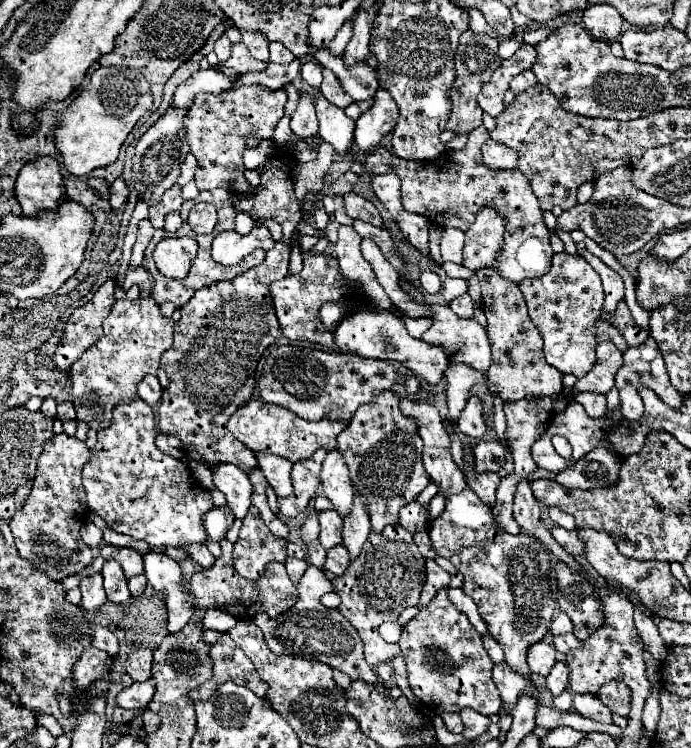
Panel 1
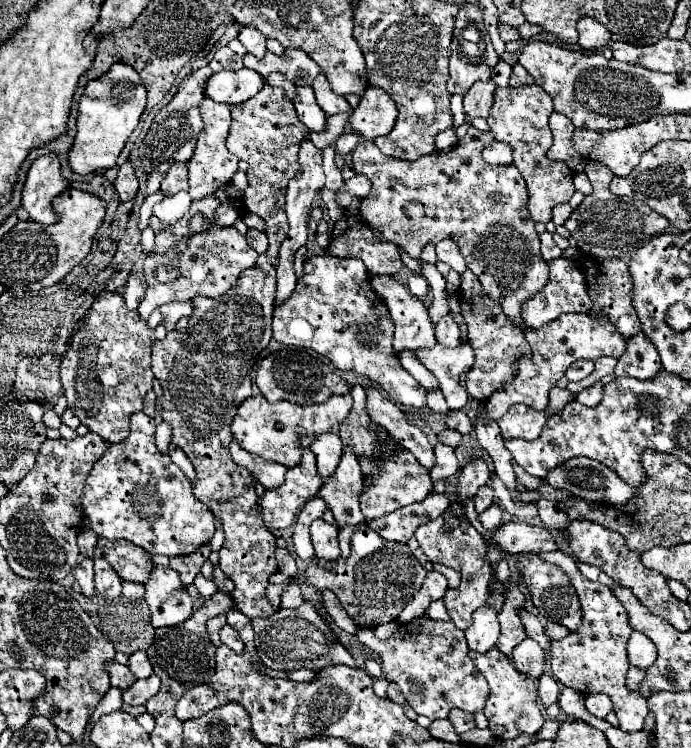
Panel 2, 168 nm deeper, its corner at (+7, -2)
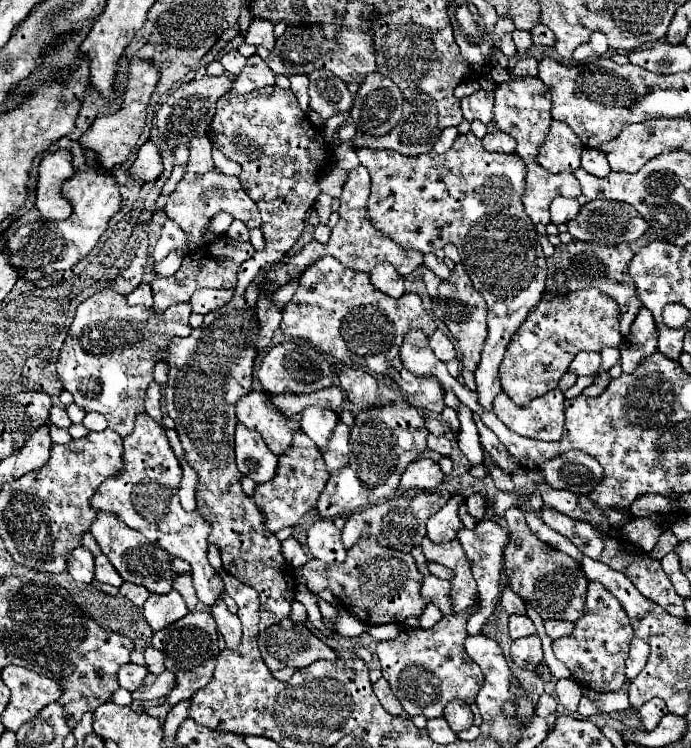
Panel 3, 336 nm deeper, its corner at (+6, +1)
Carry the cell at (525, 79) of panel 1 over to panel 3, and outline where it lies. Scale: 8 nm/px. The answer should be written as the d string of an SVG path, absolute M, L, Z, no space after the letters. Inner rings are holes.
M525 57L525 59L519 59L515 63L515 67L511 69L509 73L513 79L515 77L523 77L523 75L537 75L537 59L533 57Z

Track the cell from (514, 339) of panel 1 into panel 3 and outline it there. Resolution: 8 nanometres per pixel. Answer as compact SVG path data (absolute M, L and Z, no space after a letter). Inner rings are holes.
M461 263L455 265L449 279L441 281L437 303L433 301L433 313L449 327L453 337L459 341L459 355L461 355L461 365L463 365L461 377L463 377L465 387L475 391L473 373L475 373L475 369L479 365L479 355L481 355L481 349L483 349L485 339L487 339L487 303L473 289L471 279L467 277L467 271L465 271L465 267Z

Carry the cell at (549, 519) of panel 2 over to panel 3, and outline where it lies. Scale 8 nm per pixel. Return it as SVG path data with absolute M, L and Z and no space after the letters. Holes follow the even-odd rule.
M549 485L541 487L541 497L543 497L543 505L551 505L555 507L555 511L561 511L573 519L589 519L589 513L577 509L577 494L569 493L569 491L555 491Z

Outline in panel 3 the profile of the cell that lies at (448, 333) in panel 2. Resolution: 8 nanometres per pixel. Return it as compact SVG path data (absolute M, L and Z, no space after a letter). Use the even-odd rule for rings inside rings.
M437 329L433 335L431 335L431 349L433 353L441 359L441 361L449 361L453 359L457 353L455 353L455 347L451 343L451 339L447 337L447 333L443 329Z

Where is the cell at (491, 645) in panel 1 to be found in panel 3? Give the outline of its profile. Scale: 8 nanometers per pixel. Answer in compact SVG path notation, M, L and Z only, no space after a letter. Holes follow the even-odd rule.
M481 521L477 523L475 529L461 529L457 533L457 539L461 541L465 549L465 555L471 563L473 577L479 587L479 603L477 603L479 609L473 615L469 615L467 631L469 635L483 635L483 629L495 619L495 609L499 605L499 593L501 593L499 575L501 575L501 565L503 565L503 549L507 547L507 541L511 541L511 533L507 533L507 529L495 521Z

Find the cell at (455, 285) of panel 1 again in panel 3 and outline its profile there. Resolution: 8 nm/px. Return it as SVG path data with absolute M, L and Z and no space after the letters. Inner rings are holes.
M329 255L303 271L295 295L283 307L281 319L281 331L285 335L317 345L343 365L385 375L405 395L413 397L419 407L441 413L445 407L443 389L435 377L415 377L401 365L399 347L409 329L423 329L427 335L433 335L437 329L437 323L425 311L417 293L403 293L399 299L389 297L373 287L367 273L347 269Z

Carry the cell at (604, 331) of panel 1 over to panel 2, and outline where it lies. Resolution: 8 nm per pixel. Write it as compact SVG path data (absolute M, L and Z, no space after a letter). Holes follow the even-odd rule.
M562 314L558 320L546 324L538 330L526 328L524 338L532 350L532 356L520 356L514 362L514 378L490 396L490 400L486 404L488 406L486 412L492 420L498 420L500 416L504 416L508 412L508 408L514 404L526 404L526 406L532 406L536 410L546 408L548 390L552 386L556 386L556 382L564 376L566 368L572 362L576 362L580 358L598 360L602 356L618 358L618 356L622 356L622 350L626 348L626 340L622 338L622 334L602 314L596 314L596 316Z

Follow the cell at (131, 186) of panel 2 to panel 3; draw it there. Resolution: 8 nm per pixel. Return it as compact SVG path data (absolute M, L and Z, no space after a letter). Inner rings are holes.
M147 141L137 149L137 159L133 161L129 173L141 183L151 183L159 177L161 171L163 171L163 165L161 165L159 149L151 141Z

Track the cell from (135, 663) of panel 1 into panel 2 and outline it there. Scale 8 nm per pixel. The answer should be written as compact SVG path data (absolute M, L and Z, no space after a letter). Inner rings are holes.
M134 652L130 656L128 666L132 668L132 672L134 672L136 678L150 678L152 676L152 664L150 664L146 652Z

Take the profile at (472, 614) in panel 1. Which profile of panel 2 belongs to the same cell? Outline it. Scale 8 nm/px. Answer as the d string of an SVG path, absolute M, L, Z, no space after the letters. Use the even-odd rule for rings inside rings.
M442 600L432 602L432 604L428 606L428 610L426 610L426 616L428 616L428 618L432 618L432 620L450 620L450 616L448 616L446 606L444 606L444 602L442 602Z

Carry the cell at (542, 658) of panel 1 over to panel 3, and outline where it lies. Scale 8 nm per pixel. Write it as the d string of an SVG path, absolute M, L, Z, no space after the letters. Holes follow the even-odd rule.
M529 635L511 643L511 659L517 667L535 671L537 665L543 661L541 639L537 635Z

